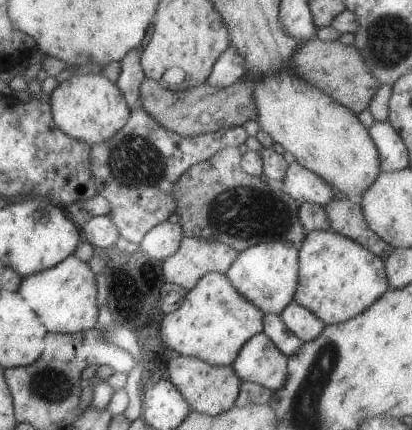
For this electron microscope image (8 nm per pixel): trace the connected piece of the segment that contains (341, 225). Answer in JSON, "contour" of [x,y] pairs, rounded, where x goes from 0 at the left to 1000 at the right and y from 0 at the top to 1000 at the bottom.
{"contour":[[[808,463],[789,477],[789,500],[803,519],[806,535],[835,551],[867,560],[891,574],[900,588],[934,605],[956,577],[900,537],[886,516],[876,477],[847,463]]]}

